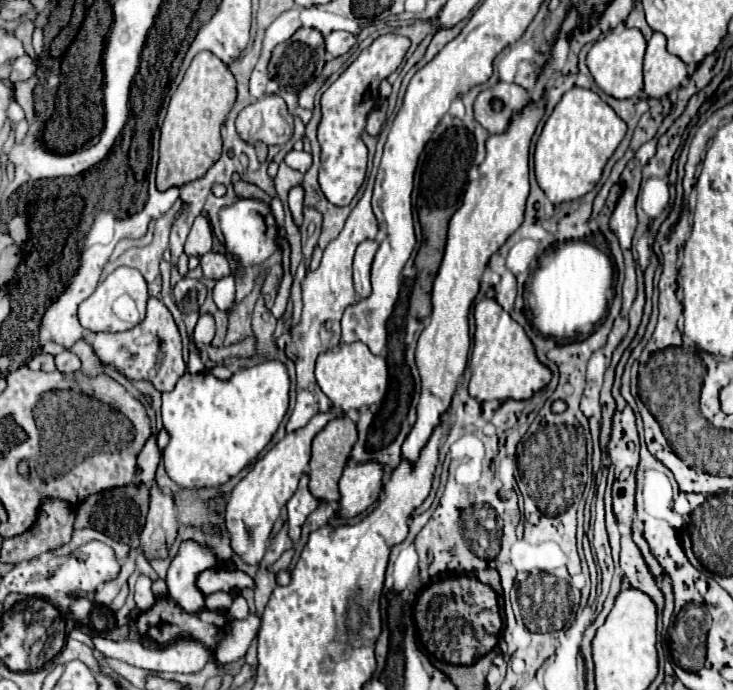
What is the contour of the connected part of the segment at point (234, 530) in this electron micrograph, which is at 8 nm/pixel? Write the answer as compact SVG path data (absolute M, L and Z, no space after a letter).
M332 411L314 415L306 427L288 433L288 435L286 435L282 441L278 441L264 457L260 457L260 459L252 465L252 469L248 471L248 475L234 487L234 491L232 491L232 495L230 495L230 501L228 501L228 505L226 505L226 531L228 531L228 535L230 535L230 547L232 547L232 551L234 551L244 563L256 565L256 563L262 561L264 551L266 551L266 541L268 541L268 537L270 537L270 531L272 531L274 521L276 521L278 515L280 515L282 505L286 505L286 501L294 495L302 473L308 471L312 439L314 439L314 435L320 433L320 431L326 427L326 423L328 423L330 419L334 419L334 417L338 417L338 415L334 415Z

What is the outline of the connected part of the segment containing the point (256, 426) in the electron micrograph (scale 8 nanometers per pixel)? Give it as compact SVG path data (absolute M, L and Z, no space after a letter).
M272 359L254 367L236 371L230 379L218 379L212 373L184 373L176 387L162 393L162 423L170 435L168 447L162 451L168 477L180 487L218 487L238 475L258 453L270 443L278 425L288 411L290 377L282 361Z

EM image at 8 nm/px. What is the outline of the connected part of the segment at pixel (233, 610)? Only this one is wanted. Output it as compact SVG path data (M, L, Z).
M238 594L232 602L232 605L228 612L234 619L242 620L249 615L249 607L246 600Z

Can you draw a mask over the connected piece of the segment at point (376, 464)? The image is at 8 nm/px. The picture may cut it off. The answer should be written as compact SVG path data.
M380 461L350 463L340 479L340 513L352 517L376 503L384 493L384 475Z

